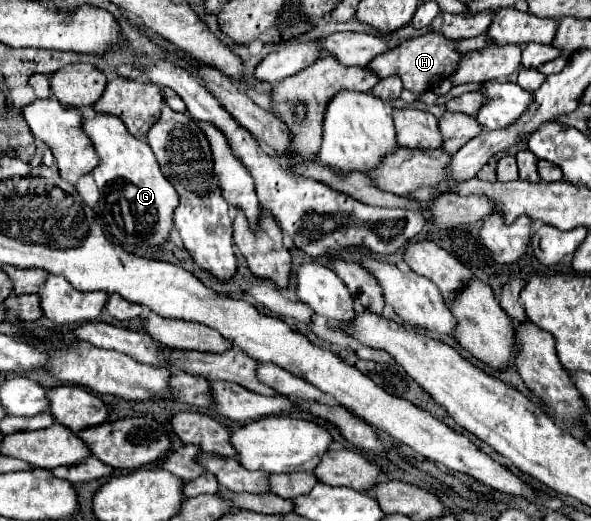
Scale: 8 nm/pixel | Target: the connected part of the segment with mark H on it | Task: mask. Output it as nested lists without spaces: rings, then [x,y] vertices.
[[[426,33],[422,37],[414,37],[408,39],[404,43],[400,43],[398,47],[390,49],[388,53],[382,53],[378,57],[374,57],[368,63],[368,69],[378,77],[390,77],[396,75],[402,79],[404,89],[412,91],[412,93],[424,93],[430,91],[432,87],[436,87],[440,81],[448,79],[450,73],[454,73],[458,59],[470,51],[478,51],[484,49],[486,45],[490,45],[490,39],[486,35],[474,37],[474,39],[466,39],[466,41],[446,41],[446,37],[442,37],[440,33]]]

